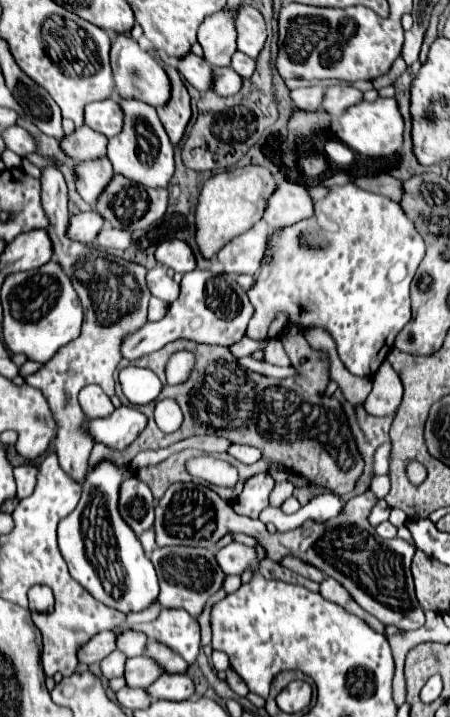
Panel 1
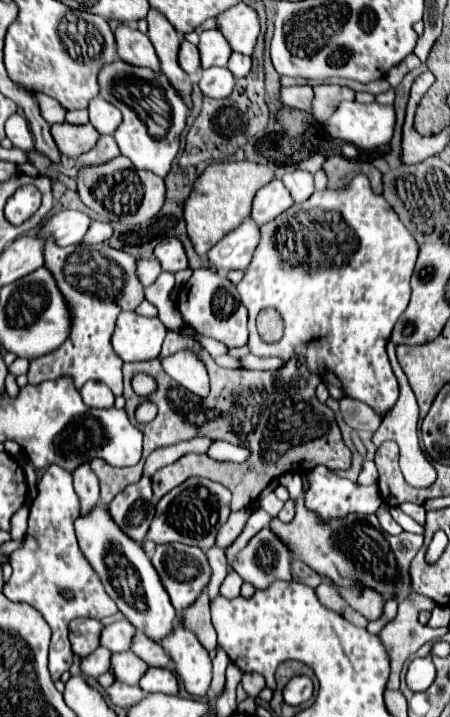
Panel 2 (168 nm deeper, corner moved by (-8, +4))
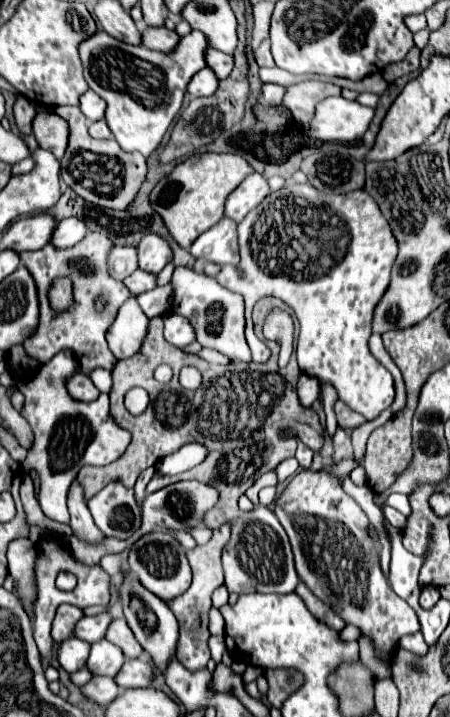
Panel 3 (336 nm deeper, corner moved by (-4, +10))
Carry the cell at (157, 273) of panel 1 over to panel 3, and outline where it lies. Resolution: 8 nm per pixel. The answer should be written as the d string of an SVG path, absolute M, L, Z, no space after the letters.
M115 246L109 254L109 272L115 280L125 280L137 270L137 248Z

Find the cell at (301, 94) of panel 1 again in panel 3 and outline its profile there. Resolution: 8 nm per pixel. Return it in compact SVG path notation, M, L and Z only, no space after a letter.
M263 84L263 104L267 106L279 106L285 96L285 86L279 84Z

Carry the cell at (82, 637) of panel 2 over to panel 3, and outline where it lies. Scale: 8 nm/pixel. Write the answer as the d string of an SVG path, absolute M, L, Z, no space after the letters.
M61 604L57 614L55 614L55 620L53 620L53 630L51 630L51 636L55 638L55 642L61 642L61 640L67 640L73 636L73 628L77 626L77 620L81 620L85 614L81 608L77 606L69 606L69 604Z

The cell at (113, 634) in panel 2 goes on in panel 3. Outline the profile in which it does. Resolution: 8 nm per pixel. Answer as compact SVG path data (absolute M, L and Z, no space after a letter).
M103 612L103 614L97 614L97 616L85 616L79 620L77 628L75 628L75 636L85 640L85 642L97 642L97 640L103 640L105 638L105 632L111 624L113 616L109 612Z

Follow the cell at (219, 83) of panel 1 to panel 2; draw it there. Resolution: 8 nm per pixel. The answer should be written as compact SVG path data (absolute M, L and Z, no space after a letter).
M227 68L203 70L199 80L199 88L203 96L209 96L209 98L227 98L233 92L233 86L235 86L233 74L229 74Z

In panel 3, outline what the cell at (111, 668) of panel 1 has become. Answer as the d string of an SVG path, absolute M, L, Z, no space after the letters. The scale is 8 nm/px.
M69 638L61 642L59 664L71 674L85 668L85 660L89 658L89 648L91 644L85 644L85 640L77 640L77 638Z

